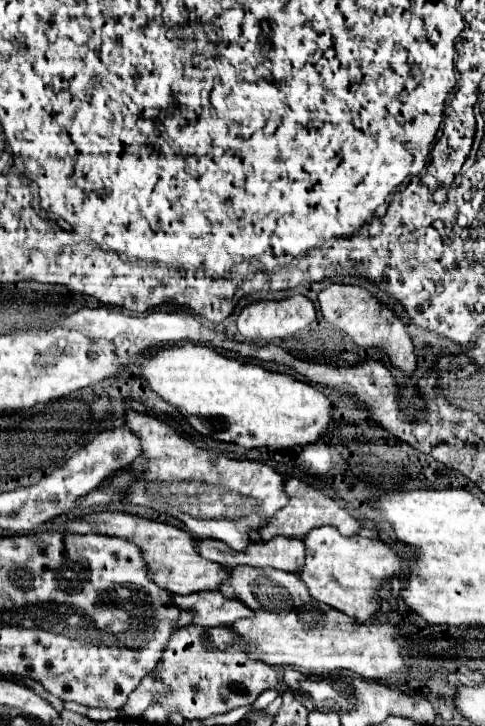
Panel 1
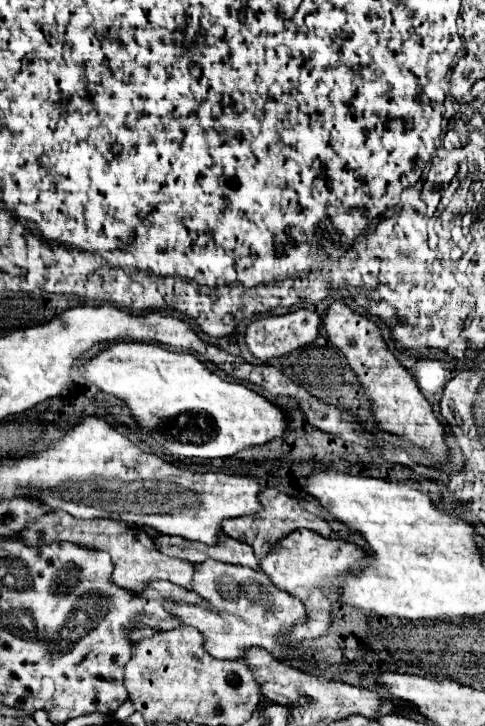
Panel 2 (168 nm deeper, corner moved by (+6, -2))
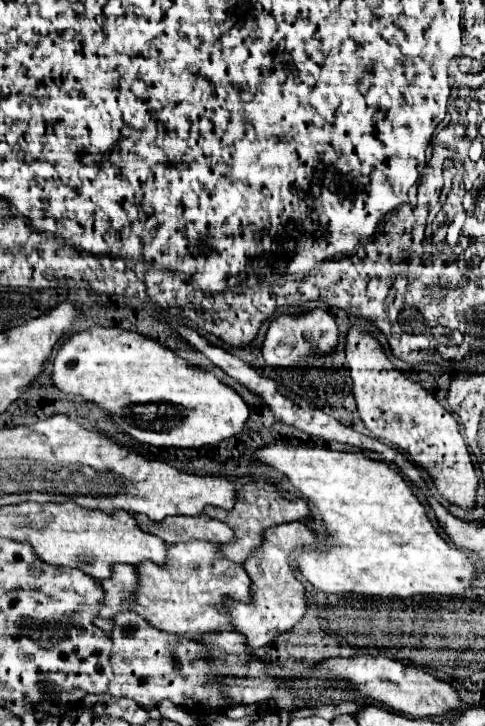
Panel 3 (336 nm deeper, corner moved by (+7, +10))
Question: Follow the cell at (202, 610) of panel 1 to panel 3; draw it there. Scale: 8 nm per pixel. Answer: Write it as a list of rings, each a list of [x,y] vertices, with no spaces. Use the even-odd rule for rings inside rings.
[[[114,564],[112,576],[102,580],[100,586],[104,590],[104,600],[100,606],[100,618],[112,618],[116,612],[126,610],[128,600],[134,596],[134,588],[138,584],[138,572],[130,564]]]

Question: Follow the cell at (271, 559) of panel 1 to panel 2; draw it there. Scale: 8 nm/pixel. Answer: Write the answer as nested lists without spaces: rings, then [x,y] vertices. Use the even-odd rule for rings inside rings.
[[[225,538],[221,540],[221,544],[217,544],[217,548],[225,548],[227,552],[227,562],[229,564],[239,564],[239,566],[251,566],[251,568],[261,568],[255,554],[253,554],[253,548],[247,546],[245,542],[239,542],[239,540],[233,540],[233,538]]]

